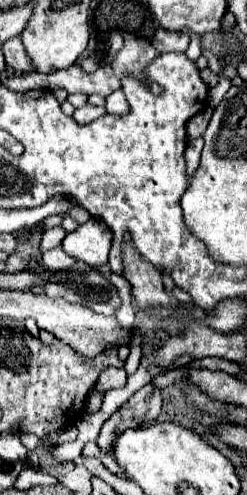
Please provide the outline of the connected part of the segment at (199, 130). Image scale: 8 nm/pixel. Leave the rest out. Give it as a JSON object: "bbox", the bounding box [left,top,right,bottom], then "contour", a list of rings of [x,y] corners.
{"bbox":[187,107,213,141],"contour":[[[205,107],[201,113],[197,113],[195,117],[189,119],[189,123],[187,123],[187,137],[191,141],[203,135],[203,131],[207,129],[207,123],[209,123],[211,115],[213,115],[213,107]]]}

